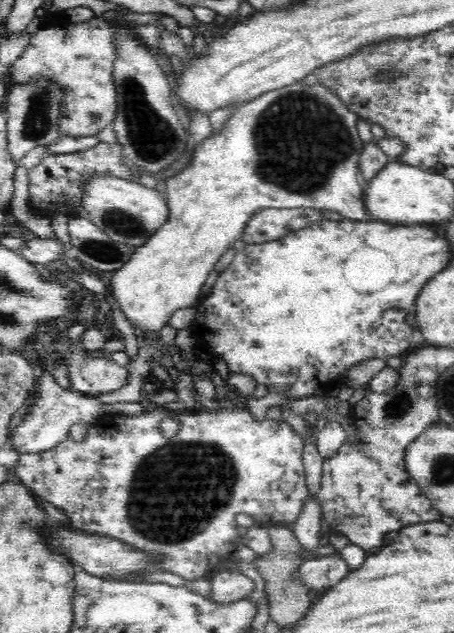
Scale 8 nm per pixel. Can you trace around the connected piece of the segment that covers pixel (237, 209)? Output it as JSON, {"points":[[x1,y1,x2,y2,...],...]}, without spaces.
{"points":[[300,81,283,86,283,88,267,91,260,94,253,100,246,101,245,104,238,105,231,111,231,116,225,123,225,128,219,136,213,138,205,138,195,150,195,156,191,160,191,164,177,176,167,179,167,190,165,190,165,204,169,207,169,218,161,228,154,232,150,239,145,242,143,247,135,248,131,258,119,269,114,271,108,286,109,293,119,303,121,312,125,314,127,320,139,328,143,333,160,332,161,329,169,324,171,314,179,308,189,308,196,304,203,284,207,282,209,272,213,270,213,266,217,264,217,260,221,258,221,254,229,248,231,242,235,242,239,236,242,236,245,225,251,220,252,216,265,209,292,209,292,208,314,208,321,210,337,211,344,217,351,217,353,220,370,220,369,214,364,210,364,204,360,197,361,184,357,181,357,171,361,151,364,150,364,142,359,139,356,122,359,116,353,113,349,106,345,106,343,100,340,99,339,93,335,89,331,89,325,83,318,83,315,86,307,87,302,85]]}

